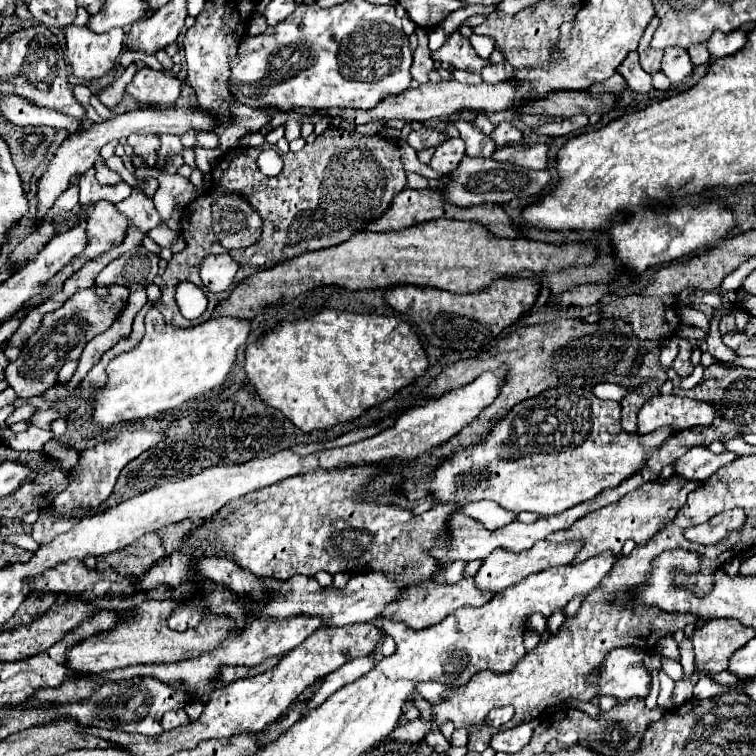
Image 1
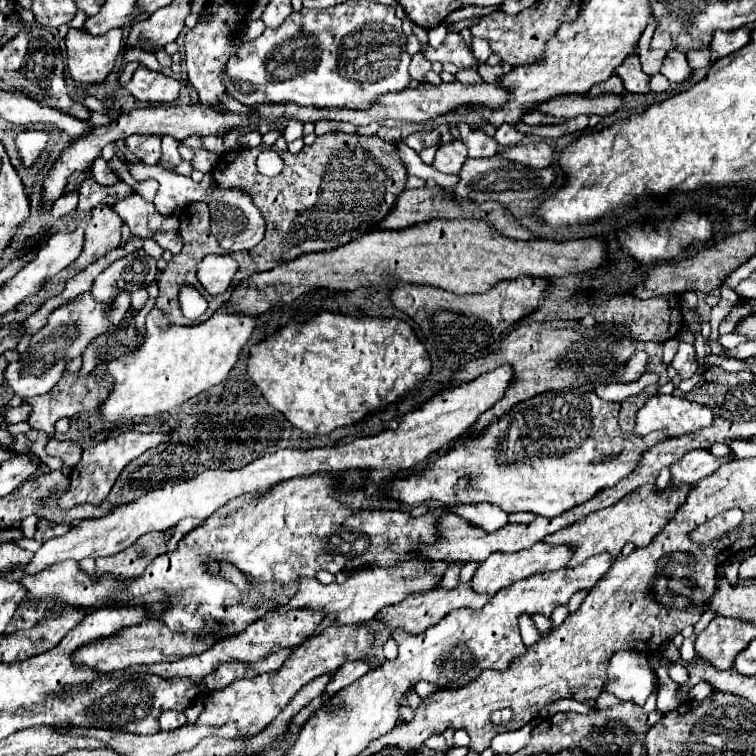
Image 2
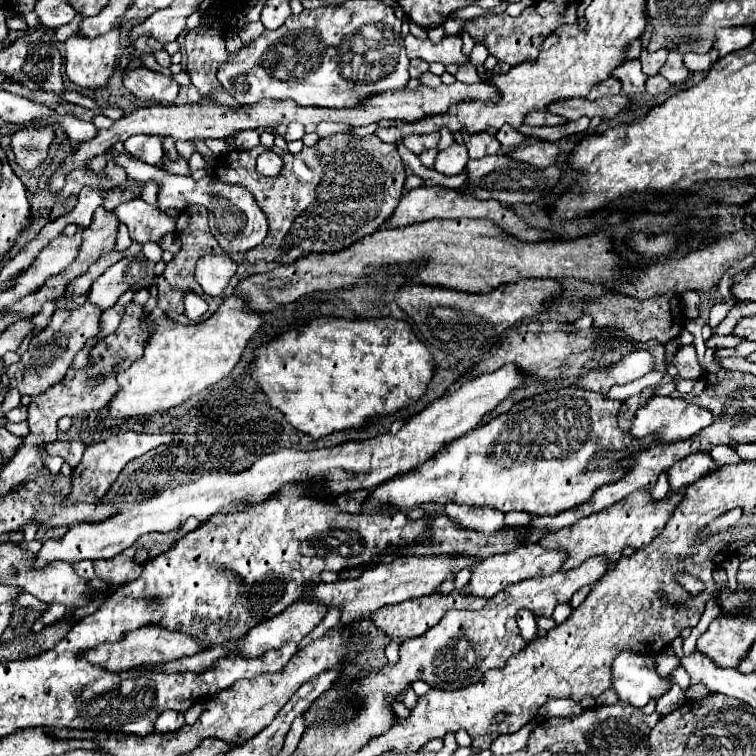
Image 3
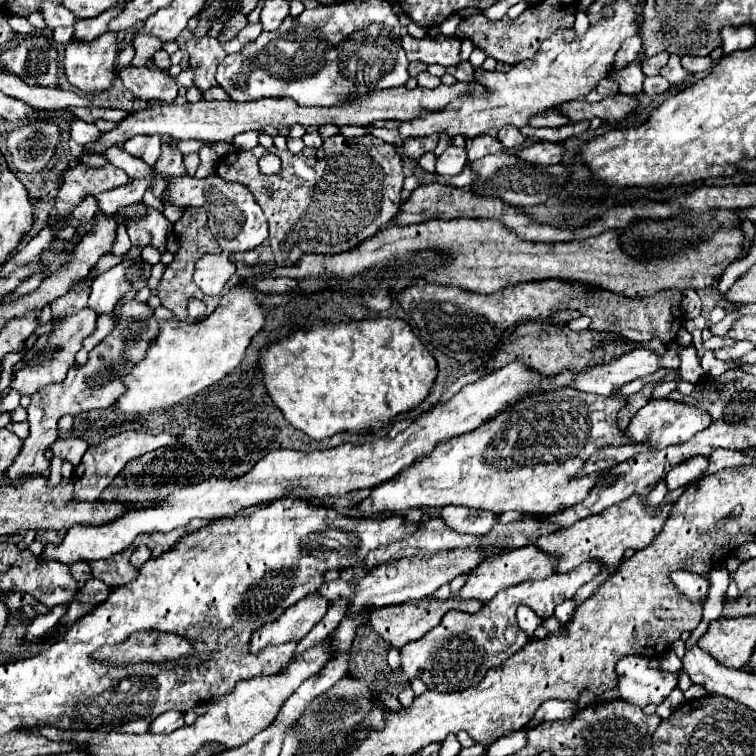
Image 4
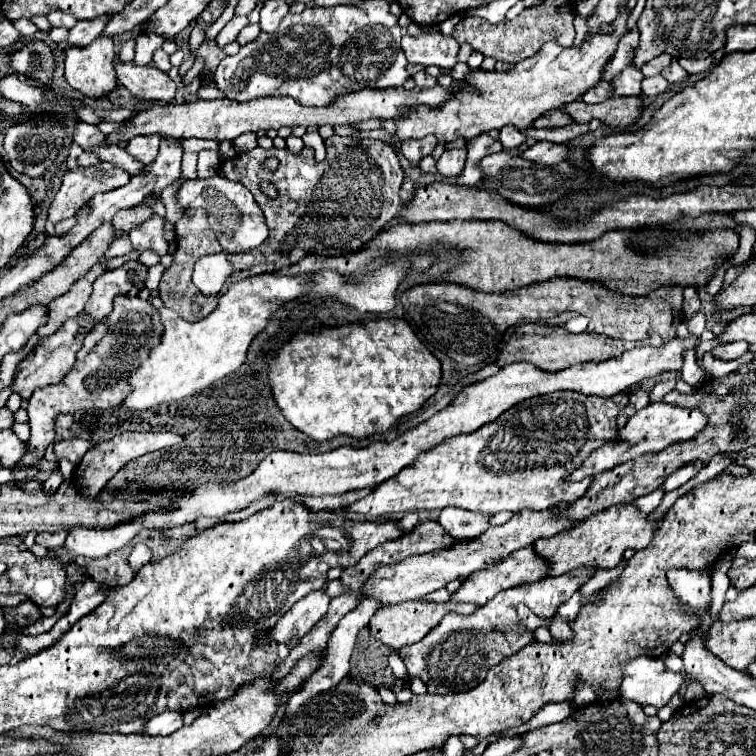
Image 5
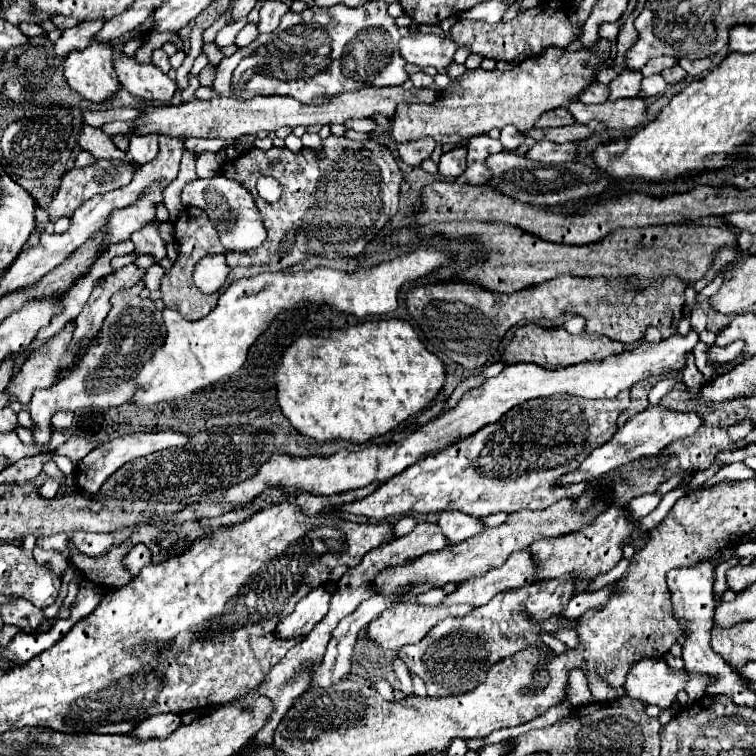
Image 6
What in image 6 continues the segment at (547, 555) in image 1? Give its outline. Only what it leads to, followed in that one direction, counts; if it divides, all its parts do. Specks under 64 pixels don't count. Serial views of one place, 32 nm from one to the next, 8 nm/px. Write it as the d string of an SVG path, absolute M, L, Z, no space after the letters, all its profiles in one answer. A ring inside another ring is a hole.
M526 550L512 552L508 560L500 568L490 568L484 576L474 576L472 580L464 580L456 588L456 592L448 594L444 604L474 604L484 606L488 604L498 592L520 588L530 582L536 582L536 576L540 574L540 566L536 560L532 560L532 554Z

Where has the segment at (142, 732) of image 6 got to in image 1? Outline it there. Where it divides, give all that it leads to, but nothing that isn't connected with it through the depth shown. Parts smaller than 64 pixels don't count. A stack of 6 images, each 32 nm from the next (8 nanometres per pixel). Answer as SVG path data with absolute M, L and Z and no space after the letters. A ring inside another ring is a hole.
M172 710L172 712L166 712L162 716L162 728L164 730L174 730L174 728L184 726L184 724L190 724L190 718L184 710Z

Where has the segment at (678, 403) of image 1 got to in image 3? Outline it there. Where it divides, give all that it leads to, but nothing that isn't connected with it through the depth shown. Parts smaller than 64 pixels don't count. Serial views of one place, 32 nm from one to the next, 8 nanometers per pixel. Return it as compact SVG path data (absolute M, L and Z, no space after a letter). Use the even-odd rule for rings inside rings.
M652 396L638 412L634 418L634 424L630 428L630 434L636 438L644 438L648 434L658 434L658 442L674 442L674 440L684 440L688 436L694 436L698 430L706 428L712 424L712 414L706 408L700 408L696 404L690 404L682 398L670 398L670 396Z

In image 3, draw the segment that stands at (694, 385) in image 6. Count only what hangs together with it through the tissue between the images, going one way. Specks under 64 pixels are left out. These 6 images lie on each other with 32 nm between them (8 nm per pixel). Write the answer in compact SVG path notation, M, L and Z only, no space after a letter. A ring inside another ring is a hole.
M692 344L680 346L676 352L676 370L680 378L700 378L702 376L702 366L698 364L696 350Z

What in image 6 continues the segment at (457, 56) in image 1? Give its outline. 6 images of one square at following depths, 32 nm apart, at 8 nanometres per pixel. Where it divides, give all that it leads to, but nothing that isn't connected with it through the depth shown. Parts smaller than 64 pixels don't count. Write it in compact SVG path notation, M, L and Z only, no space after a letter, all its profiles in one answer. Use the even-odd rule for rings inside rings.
M433 33L411 34L400 40L400 54L406 58L406 62L418 64L421 68L433 66L439 71L445 70L454 64L456 50L458 48L452 44L452 40Z

